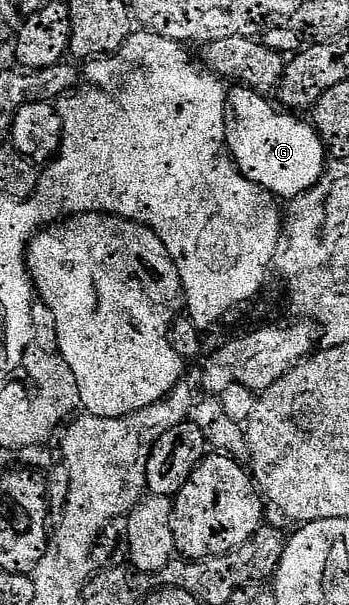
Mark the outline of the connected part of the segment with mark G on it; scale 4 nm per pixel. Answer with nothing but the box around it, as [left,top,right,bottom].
[224,89,328,200]

